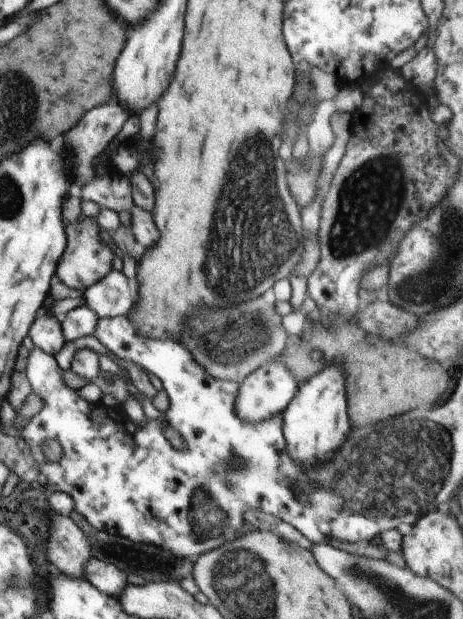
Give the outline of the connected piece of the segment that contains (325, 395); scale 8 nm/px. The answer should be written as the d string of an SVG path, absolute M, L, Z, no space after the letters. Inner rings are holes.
M331 364L300 385L297 394L282 412L282 417L287 454L295 464L309 468L313 464L321 464L321 460L335 456L335 450L343 444L349 432L343 366Z

